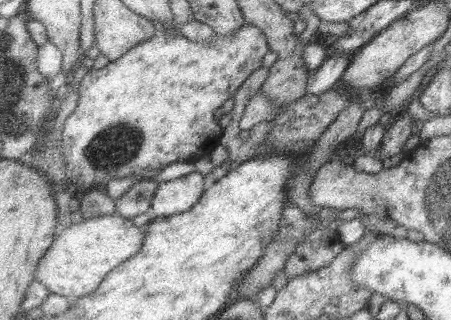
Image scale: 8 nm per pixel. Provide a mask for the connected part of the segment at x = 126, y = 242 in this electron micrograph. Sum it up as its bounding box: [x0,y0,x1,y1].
[36,213,145,300]

